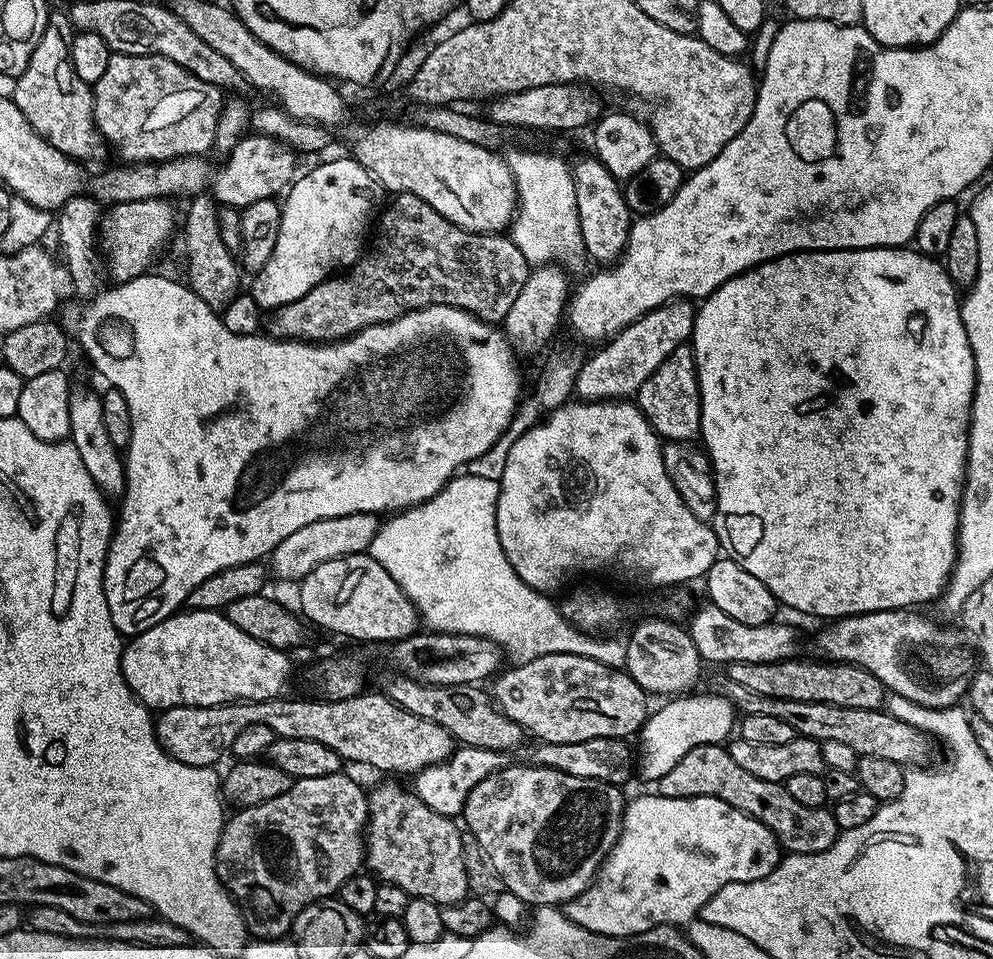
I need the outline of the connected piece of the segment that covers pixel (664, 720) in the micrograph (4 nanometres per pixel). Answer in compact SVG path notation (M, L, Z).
M712 692L702 696L681 694L665 699L661 703L664 705L649 715L638 733L638 776L640 774L649 782L660 780L662 774L667 774L694 746L724 744L733 735L738 724L737 709L724 696Z

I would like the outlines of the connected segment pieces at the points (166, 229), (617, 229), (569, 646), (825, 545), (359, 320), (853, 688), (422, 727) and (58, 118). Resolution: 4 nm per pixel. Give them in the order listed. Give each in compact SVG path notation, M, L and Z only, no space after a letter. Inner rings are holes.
M150 198L149 200L125 200L111 205L109 212L103 213L98 224L98 244L106 257L106 272L113 276L116 284L124 284L128 280L133 280L145 275L148 268L164 252L164 247L172 240L172 235L178 232L178 212L171 199Z
M588 154L581 160L571 161L574 178L574 198L578 202L578 222L582 230L584 251L589 261L597 260L597 265L611 266L619 260L628 241L628 231L632 228L634 213L628 209L621 181L595 156Z
M457 474L449 480L448 485L440 491L434 498L430 498L425 504L418 504L411 508L405 508L397 511L395 514L389 515L387 519L381 523L376 536L372 539L372 545L368 548L368 555L374 557L378 562L378 566L382 566L382 570L386 570L386 574L390 574L390 578L394 578L394 582L398 582L398 586L402 586L402 590L406 594L406 598L410 598L410 602L416 608L417 617L422 621L423 627L429 632L448 632L449 634L474 634L482 638L490 638L495 644L500 645L504 649L507 659L512 662L523 662L525 660L533 660L539 656L546 654L578 654L585 656L591 660L602 662L611 668L624 668L624 644L616 640L604 640L608 638L597 638L595 635L581 631L575 628L564 615L560 613L557 601L552 601L545 593L536 592L526 582L522 582L522 578L518 578L518 574L514 570L514 566L510 566L510 562L506 558L506 554L502 550L502 542L498 538L498 526L496 525L496 507L498 506L498 494L500 493L499 480L491 480L490 478L474 478L467 474Z
M901 246L901 247L899 247L899 248L839 248L839 249L838 249L838 250L830 250L830 251L829 251L829 252L791 252L791 253L790 253L790 254L789 254L789 255L788 255L788 256L779 256L779 257L778 257L778 258L774 258L774 259L773 259L773 260L768 260L768 261L767 261L767 262L766 262L766 263L765 263L765 264L760 264L760 265L759 265L759 266L758 266L758 267L757 267L757 268L750 268L750 269L748 269L748 271L746 271L746 272L740 272L740 273L738 273L738 275L737 275L737 276L735 276L735 277L734 277L734 278L730 278L730 279L729 279L729 280L728 280L728 281L727 281L727 282L726 282L726 283L724 283L724 284L723 284L723 285L722 285L722 286L718 286L718 287L717 287L717 288L715 288L715 289L714 289L714 290L713 290L713 291L712 291L712 293L711 293L711 294L710 294L710 295L708 295L708 296L705 296L705 297L703 297L703 300L702 300L702 303L701 303L701 304L704 304L704 305L702 305L702 306L701 306L701 305L699 305L699 307L697 307L697 308L696 308L696 321L695 321L695 322L694 322L694 330L693 330L693 331L692 331L692 339L691 339L691 341L690 341L690 347L691 347L691 349L692 349L692 352L693 352L693 354L694 354L694 355L696 355L696 377L697 377L697 378L698 378L698 382L699 382L699 383L700 383L700 435L699 435L699 439L700 439L700 440L701 440L701 441L702 441L702 447L703 447L703 449L704 449L704 451L705 451L705 452L707 452L707 453L708 453L708 458L709 458L709 460L711 460L711 462L712 462L712 475L713 475L713 476L715 476L715 477L716 477L716 518L715 518L715 521L714 521L714 527L715 527L715 530L716 530L716 537L718 537L718 539L720 539L720 547L721 547L721 549L722 549L722 552L723 552L723 555L724 555L724 556L725 556L725 557L727 557L727 559L730 559L730 560L733 560L733 561L734 561L734 562L738 562L738 566L742 566L742 570L746 570L746 571L748 571L748 572L749 572L749 573L750 573L750 574L754 574L754 575L755 575L755 576L756 576L756 577L757 577L757 578L758 578L758 582L762 582L762 583L763 583L763 584L764 584L764 585L765 585L765 586L767 586L767 588L768 588L768 589L769 589L769 590L771 590L771 591L772 591L772 592L773 592L773 594L775 594L775 596L776 596L776 598L777 598L777 601L779 601L779 603L780 603L780 604L781 604L781 605L783 605L783 607L784 607L784 604L785 604L785 606L786 606L786 607L788 607L788 608L793 608L793 610L794 610L794 611L796 611L796 612L805 612L805 614L806 614L806 615L808 615L808 616L832 616L832 617L828 617L828 618L843 618L843 617L845 617L845 616L861 616L861 615L862 615L862 614L866 614L866 613L867 613L867 612L885 612L885 611L886 611L886 610L908 610L908 609L911 609L911 608L912 608L912 607L913 607L913 606L920 606L920 605L916 605L916 604L928 604L928 603L930 603L930 602L931 602L931 600L932 600L932 599L933 599L933 600L932 600L932 603L933 603L933 601L935 601L935 600L936 600L936 599L937 599L937 597L939 597L939 596L940 596L940 595L941 595L941 593L943 593L943 591L944 591L944 589L945 589L945 588L947 588L947 586L948 586L948 577L949 577L949 576L951 576L951 574L952 574L952 568L953 568L953 566L954 566L954 565L955 565L955 564L956 564L956 537L957 537L957 535L958 535L958 533L959 533L959 530L960 530L960 499L961 499L961 498L962 498L962 494L963 494L963 493L964 493L964 475L965 475L965 474L967 474L967 473L968 473L968 423L969 423L969 422L970 422L970 421L971 421L971 420L972 420L972 399L973 399L973 398L974 398L974 390L975 390L975 389L976 389L976 367L975 367L975 366L974 366L974 354L973 354L973 353L972 353L972 347L971 347L971 346L970 346L970 338L966 338L966 326L965 326L965 325L964 325L964 323L963 323L963 322L962 322L962 314L961 314L961 313L960 313L960 309L961 309L961 307L962 307L962 300L961 300L961 297L960 297L960 296L959 296L959 295L958 295L958 296L957 296L957 297L956 297L956 295L958 295L958 289L957 289L957 287L956 287L956 284L955 284L955 282L953 282L953 280L952 280L952 279L951 279L951 278L950 278L950 274L949 274L949 273L948 273L948 271L947 271L947 270L946 270L946 269L944 269L944 266L943 266L943 263L941 263L941 261L940 261L940 260L939 260L939 259L936 259L936 258L933 258L933 257L931 257L931 256L924 256L924 255L923 255L923 254L921 254L921 252L917 252L917 251L916 251L916 249L915 249L915 247L912 247L912 246ZM759 504L761 504L761 506L762 506L762 507L764 507L764 520L765 520L765 522L766 522L766 523L768 523L768 524L769 524L769 526L770 526L770 527L772 527L772 532L773 532L773 534L774 534L774 535L776 535L776 536L780 536L780 544L776 544L776 545L774 545L774 546L773 546L773 548L772 548L772 552L773 552L773 556L772 556L772 560L771 560L771 558L770 558L770 557L768 557L768 556L764 556L764 557L762 557L762 558L761 558L761 560L760 560L760 561L756 561L756 507L758 507L758 506L759 506Z
M409 192L393 195L391 199L392 205L389 208L387 205L379 213L374 239L360 261L351 268L328 277L314 286L314 290L302 294L302 298L281 308L271 309L269 316L272 317L268 320L267 335L278 340L305 342L345 340L348 336L355 336L363 328L389 324L408 312L435 304L473 312L479 320L503 322L510 306L514 306L514 298L518 298L522 286L526 286L530 271L528 259L522 254L522 250L518 250L516 243L504 234L467 232L465 228L442 218L442 214L434 210L434 206L422 202L422 198Z
M800 659L780 660L776 664L730 664L726 676L738 682L738 686L746 686L746 690L754 690L754 694L786 698L790 702L822 702L850 710L880 710L885 707L886 689L874 674L853 664Z
M365 691L363 694L345 700L326 700L311 698L312 700L241 700L235 704L219 704L218 706L174 706L165 708L159 713L155 721L156 737L166 750L178 762L186 762L186 766L211 768L219 765L219 760L229 755L234 738L246 730L246 726L261 724L270 726L277 737L310 738L310 742L322 742L322 746L330 746L340 756L341 761L353 760L356 764L369 764L380 772L408 772L415 774L423 768L429 768L447 760L454 751L452 735L438 722L426 722L426 718L418 718L410 714L410 710L402 710L393 700L379 691Z
M56 10L49 11L42 42L34 46L34 54L30 54L30 62L24 73L15 77L16 89L10 92L10 96L30 126L63 156L71 156L77 162L100 160L104 156L106 141L96 129L93 89L78 78L70 59L73 35L71 19L65 13L63 16Z

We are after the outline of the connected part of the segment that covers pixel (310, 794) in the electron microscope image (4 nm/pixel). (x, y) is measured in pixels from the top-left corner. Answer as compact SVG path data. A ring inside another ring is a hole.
M343 771L334 774L326 774L322 778L302 778L293 780L290 790L286 794L278 794L278 798L270 798L270 802L262 802L258 806L241 808L233 811L225 819L224 832L220 836L220 841L216 847L216 877L224 883L224 888L230 895L242 905L243 911L251 917L250 924L257 937L265 940L279 940L287 937L292 931L292 924L298 918L298 914L308 904L316 900L326 900L329 897L335 897L339 893L342 882L346 878L357 875L361 871L362 865L366 860L366 829L369 827L368 819L368 792L360 789L360 784L350 777L344 776Z

